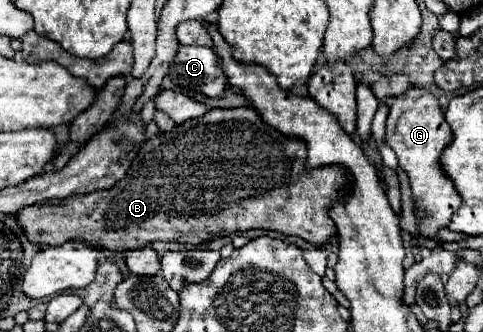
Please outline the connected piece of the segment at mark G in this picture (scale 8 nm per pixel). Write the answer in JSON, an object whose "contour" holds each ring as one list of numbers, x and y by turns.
{"contour":[[414,85,402,95,392,99,388,121,386,121,386,143,394,149,400,169,404,169,410,177,412,197,416,205,426,211,424,221,418,221,418,229,422,235,430,239,436,239,438,229,450,223,452,213,460,205,460,199,452,187,452,181,448,177,442,177,444,173,438,163,440,153,448,145,450,139,452,139,452,129,444,119,438,99,430,91]]}

